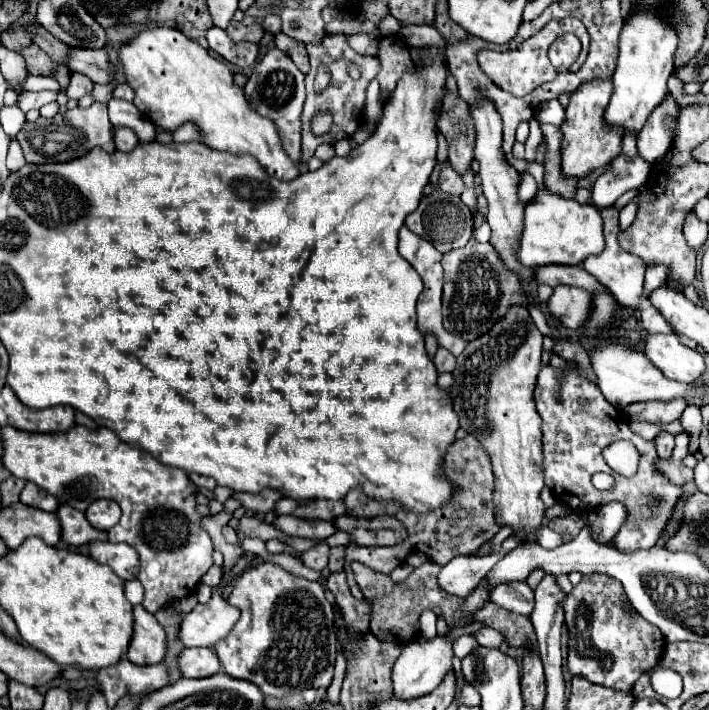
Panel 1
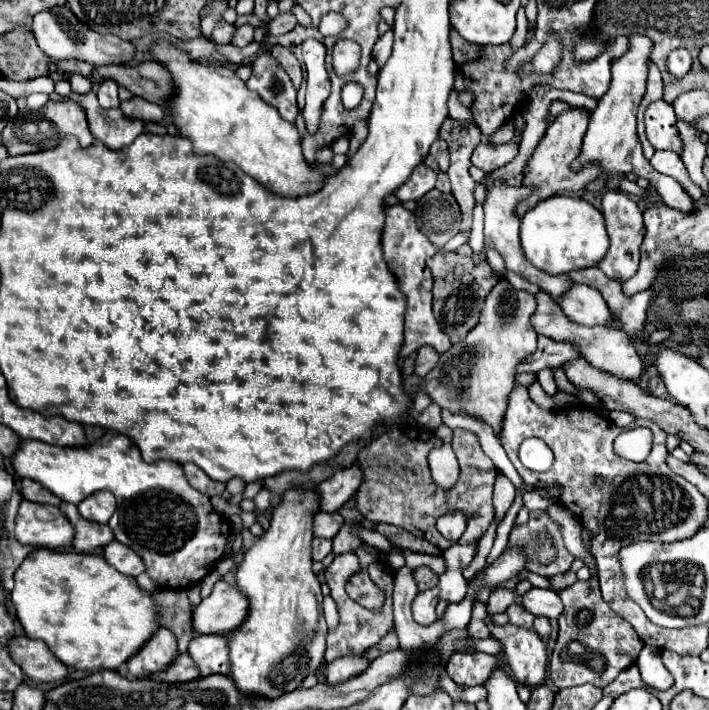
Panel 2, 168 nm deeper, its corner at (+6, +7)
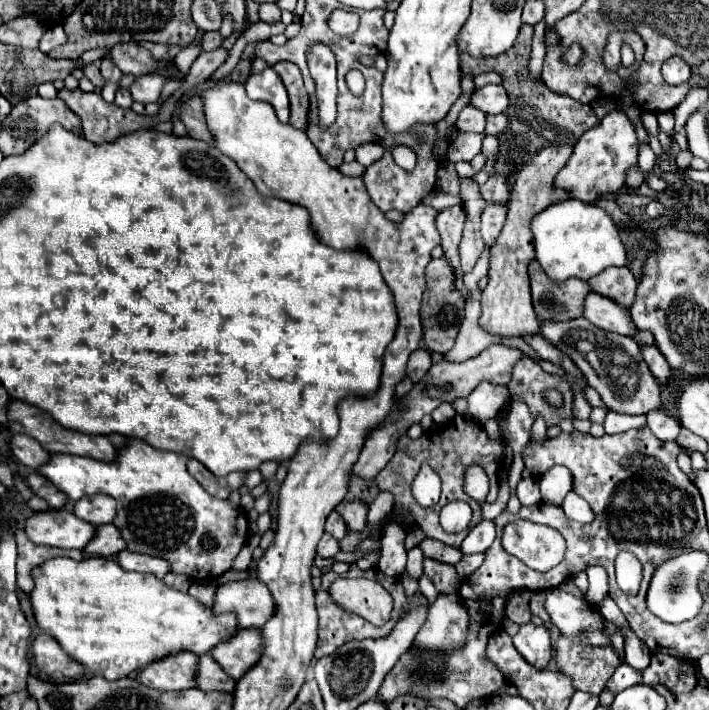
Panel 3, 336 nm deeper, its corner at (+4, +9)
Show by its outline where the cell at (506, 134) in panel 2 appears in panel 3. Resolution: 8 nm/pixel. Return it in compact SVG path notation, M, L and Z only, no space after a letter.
M495 114L495 116L487 116L487 126L485 126L485 134L499 134L507 130L507 118L505 114Z

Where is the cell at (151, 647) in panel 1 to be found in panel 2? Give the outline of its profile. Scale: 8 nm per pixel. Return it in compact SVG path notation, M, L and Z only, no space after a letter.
M157 628L157 632L133 654L127 662L127 670L141 678L151 672L163 670L177 658L177 640L167 628Z

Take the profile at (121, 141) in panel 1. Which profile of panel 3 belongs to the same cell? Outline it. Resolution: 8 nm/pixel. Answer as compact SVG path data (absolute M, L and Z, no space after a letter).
M59 90L57 94L79 118L81 118L81 124L83 124L83 136L93 142L93 144L103 144L103 142L111 142L115 138L119 138L121 134L127 134L127 132L135 132L135 130L143 130L143 128L153 128L155 124L159 124L159 118L155 116L139 116L135 114L133 110L123 110L115 104L107 104L99 94L91 92L91 94L85 94L81 90Z

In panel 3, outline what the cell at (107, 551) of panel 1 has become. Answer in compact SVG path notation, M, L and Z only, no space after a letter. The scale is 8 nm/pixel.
M123 550L119 556L117 556L117 562L125 568L125 570L133 570L133 572L147 572L147 574L153 574L157 578L163 578L171 566L167 560L163 558L155 558L155 556L149 556L149 554L137 554L137 552L129 552L129 550Z

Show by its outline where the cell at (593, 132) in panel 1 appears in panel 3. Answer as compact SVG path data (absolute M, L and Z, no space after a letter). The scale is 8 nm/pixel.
M565 146L565 150L541 150L535 156L535 162L531 166L523 166L523 170L517 174L517 182L511 190L511 198L507 204L507 220L505 226L491 246L489 254L489 284L481 294L481 328L493 334L501 336L521 336L521 334L535 334L539 332L539 322L535 318L533 306L531 306L531 290L529 290L529 276L527 268L531 260L535 260L535 248L533 248L533 232L531 232L531 220L543 212L545 208L563 202L567 194L563 190L553 188L555 174L565 166L567 158L571 156L571 146Z

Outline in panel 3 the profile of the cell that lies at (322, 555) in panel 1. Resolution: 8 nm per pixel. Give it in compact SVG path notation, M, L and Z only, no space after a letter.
M323 534L323 538L317 544L317 554L323 558L333 558L339 552L339 544L335 538L331 538L331 534Z

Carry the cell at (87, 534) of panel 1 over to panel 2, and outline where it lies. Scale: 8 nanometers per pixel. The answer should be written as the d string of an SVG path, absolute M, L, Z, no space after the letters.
M61 502L59 508L69 518L71 526L75 530L71 546L77 552L91 552L91 550L101 548L113 540L113 532L107 524L93 524L93 522L81 518L81 514L77 512L77 506L73 506L69 502Z

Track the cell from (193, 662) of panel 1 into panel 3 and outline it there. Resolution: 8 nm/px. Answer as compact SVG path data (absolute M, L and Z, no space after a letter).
M257 628L239 630L235 638L231 638L231 642L223 642L223 646L211 650L211 656L235 680L239 680L251 666L255 666L261 654L263 654L263 634Z

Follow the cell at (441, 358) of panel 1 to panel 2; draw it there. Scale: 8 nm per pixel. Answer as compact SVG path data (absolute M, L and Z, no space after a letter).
M423 346L419 348L419 356L417 356L417 362L415 362L415 374L419 378L425 378L439 362L439 354L435 352L435 348L429 348L429 346Z

